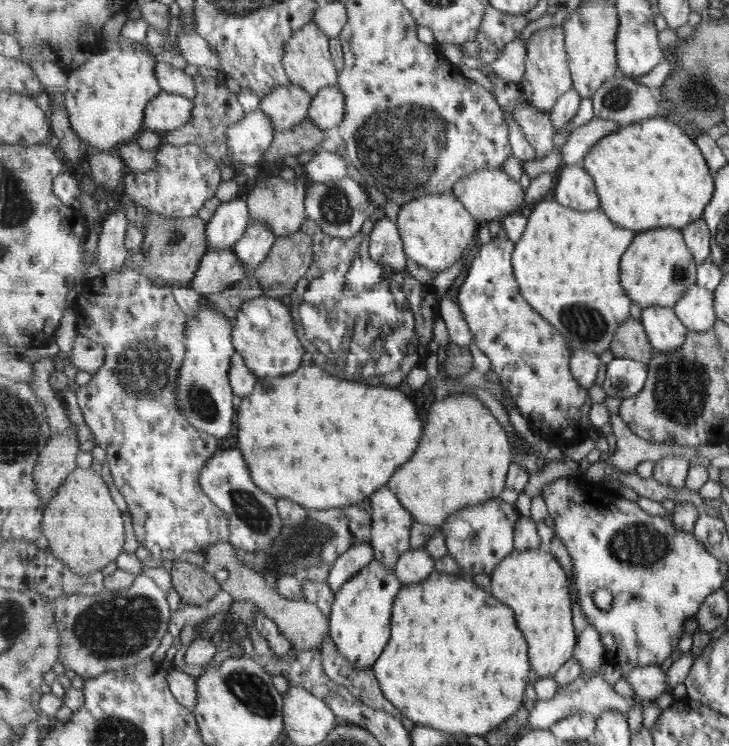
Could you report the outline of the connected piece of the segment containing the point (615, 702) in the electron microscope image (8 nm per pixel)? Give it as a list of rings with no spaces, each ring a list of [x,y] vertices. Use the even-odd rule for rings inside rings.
[[[591,672],[588,674],[588,680],[581,676],[577,680],[573,680],[571,684],[567,684],[567,686],[559,686],[557,694],[552,699],[537,699],[534,707],[529,712],[527,728],[550,729],[561,718],[567,718],[567,716],[579,712],[590,713],[597,719],[603,712],[613,709],[621,710],[625,716],[629,716],[633,704],[635,704],[635,699],[621,696],[615,690],[614,685],[609,685],[603,680],[603,674]]]

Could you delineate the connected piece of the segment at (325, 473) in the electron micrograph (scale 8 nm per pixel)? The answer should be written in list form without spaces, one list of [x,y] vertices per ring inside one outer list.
[[[317,366],[301,368],[301,370],[296,370],[289,376],[291,378],[285,378],[285,376],[283,378],[258,377],[259,384],[257,384],[257,388],[239,406],[239,442],[241,442],[241,450],[243,450],[245,459],[249,462],[253,480],[261,487],[261,490],[272,494],[275,498],[295,500],[306,509],[315,511],[349,507],[372,497],[417,452],[417,448],[421,444],[425,422],[423,422],[423,418],[419,414],[419,408],[407,396],[407,392],[401,392],[401,390],[395,390],[395,388],[385,388],[385,386],[369,386],[369,384],[341,380],[341,378],[335,378],[335,376],[327,374],[325,370],[321,370]]]

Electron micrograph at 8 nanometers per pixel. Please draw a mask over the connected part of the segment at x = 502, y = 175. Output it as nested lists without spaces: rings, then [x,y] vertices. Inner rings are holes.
[[[502,167],[479,169],[469,174],[456,183],[453,193],[480,224],[487,224],[490,220],[501,222],[509,213],[520,211],[525,200],[525,189],[521,189],[519,182],[511,180]]]

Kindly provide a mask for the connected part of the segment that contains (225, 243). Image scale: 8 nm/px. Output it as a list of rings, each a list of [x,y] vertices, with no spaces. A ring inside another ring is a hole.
[[[231,199],[221,203],[213,219],[208,222],[209,248],[229,249],[244,237],[252,222],[248,202],[241,199]]]

